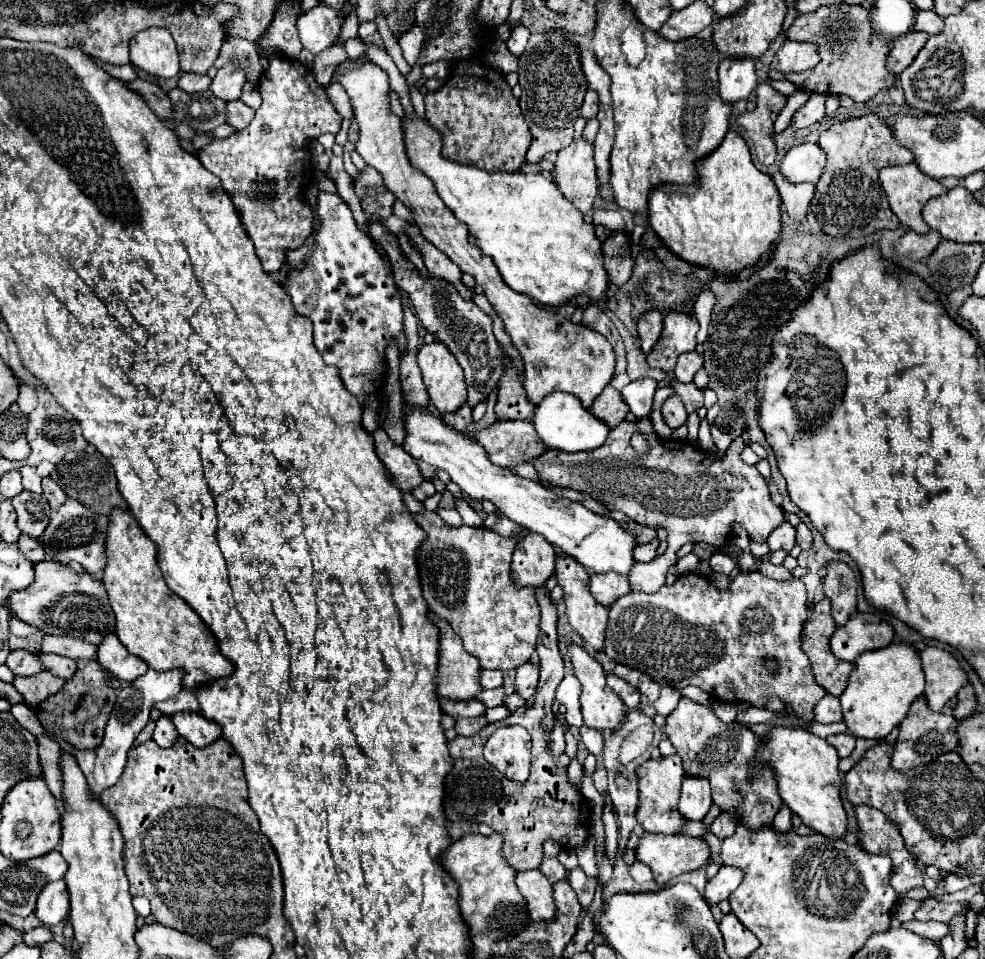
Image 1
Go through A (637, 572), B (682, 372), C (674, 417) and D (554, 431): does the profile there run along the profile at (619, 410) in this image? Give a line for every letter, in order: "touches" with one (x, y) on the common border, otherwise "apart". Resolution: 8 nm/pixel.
A: touches (619, 424)
B: apart
C: apart
D: touches (599, 419)

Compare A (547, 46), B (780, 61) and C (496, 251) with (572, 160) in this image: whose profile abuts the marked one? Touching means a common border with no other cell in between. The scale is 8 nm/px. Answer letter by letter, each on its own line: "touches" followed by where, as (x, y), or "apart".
A: touches (565, 146)
B: apart
C: touches (568, 199)

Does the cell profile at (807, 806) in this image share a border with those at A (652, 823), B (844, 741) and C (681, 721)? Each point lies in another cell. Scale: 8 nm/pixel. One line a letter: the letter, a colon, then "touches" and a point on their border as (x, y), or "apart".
A: apart
B: touches (833, 747)
C: touches (761, 770)

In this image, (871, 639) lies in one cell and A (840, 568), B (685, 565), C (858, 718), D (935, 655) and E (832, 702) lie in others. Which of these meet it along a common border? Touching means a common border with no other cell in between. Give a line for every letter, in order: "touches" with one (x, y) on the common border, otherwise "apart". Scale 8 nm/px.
A: touches (847, 620)
B: apart
C: touches (873, 649)
D: apart
E: apart

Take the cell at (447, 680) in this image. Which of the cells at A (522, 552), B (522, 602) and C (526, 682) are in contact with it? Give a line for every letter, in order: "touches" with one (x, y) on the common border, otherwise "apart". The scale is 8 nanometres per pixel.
A: apart
B: touches (459, 637)
C: apart

